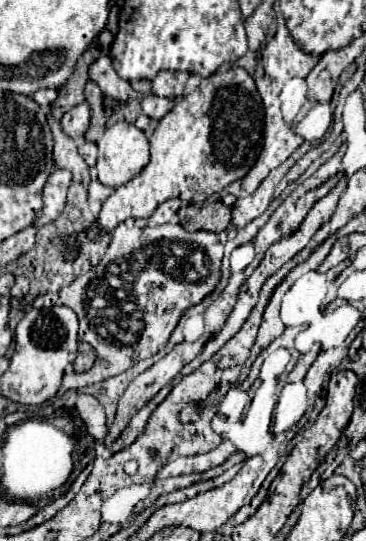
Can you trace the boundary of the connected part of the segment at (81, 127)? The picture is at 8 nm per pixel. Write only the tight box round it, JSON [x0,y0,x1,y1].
[60,100,92,140]

